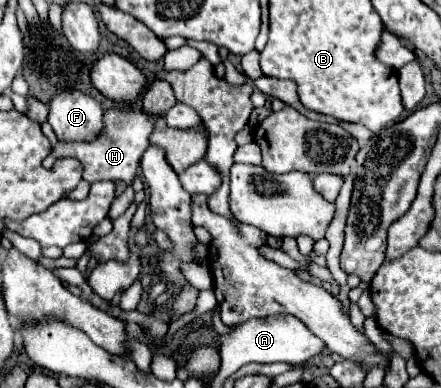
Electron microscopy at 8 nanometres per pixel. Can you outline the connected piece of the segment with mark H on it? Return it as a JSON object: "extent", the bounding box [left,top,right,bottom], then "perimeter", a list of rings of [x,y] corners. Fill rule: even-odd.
{"extent":[52,106,152,221],"perimeter":[[[136,106],[132,108],[116,108],[104,112],[104,132],[98,136],[94,142],[84,142],[84,144],[60,144],[52,150],[52,158],[62,158],[62,154],[68,154],[76,160],[82,162],[84,172],[82,178],[88,184],[100,182],[100,180],[124,180],[127,187],[122,196],[116,197],[113,201],[108,217],[113,221],[121,216],[134,200],[135,192],[132,187],[134,174],[136,174],[136,164],[140,162],[140,154],[148,148],[148,136],[152,132],[152,122],[148,116]]]}

